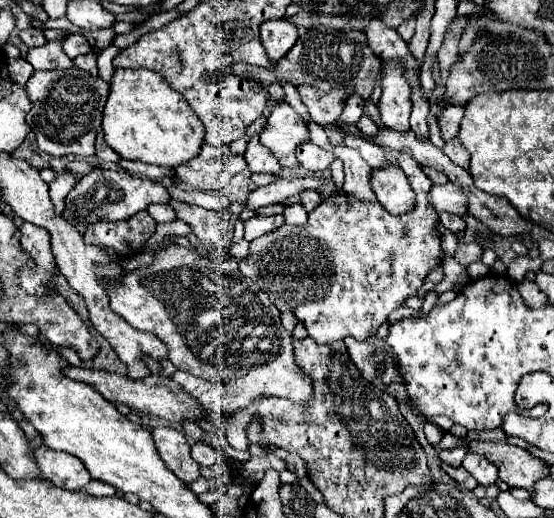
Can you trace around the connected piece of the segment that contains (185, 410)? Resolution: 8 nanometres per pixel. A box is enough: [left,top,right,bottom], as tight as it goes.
[62,365,202,423]

